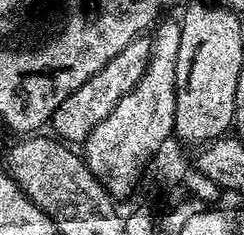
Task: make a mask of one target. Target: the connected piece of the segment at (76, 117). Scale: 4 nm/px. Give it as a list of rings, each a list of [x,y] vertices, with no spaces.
[[[141,36],[135,38],[130,44],[126,44],[126,48],[122,48],[122,52],[118,52],[118,56],[114,56],[114,60],[110,60],[110,64],[106,64],[97,74],[90,76],[90,80],[86,80],[86,84],[82,84],[82,88],[74,91],[52,113],[50,126],[51,129],[56,129],[54,134],[57,139],[68,144],[83,143],[84,139],[90,136],[90,132],[94,132],[97,124],[106,120],[106,116],[110,116],[110,112],[114,112],[118,100],[122,100],[122,96],[130,93],[146,72],[148,57],[152,55],[152,42],[146,39],[147,37]]]

